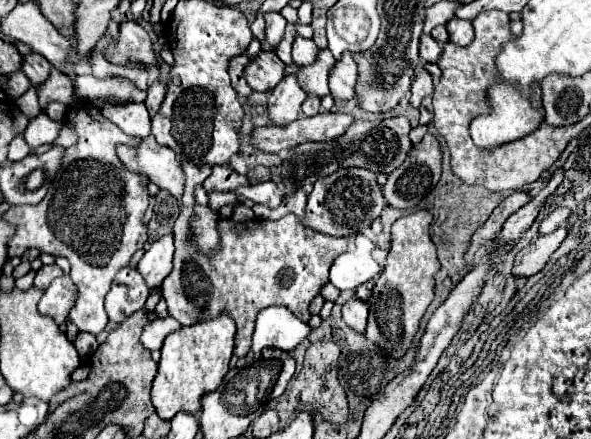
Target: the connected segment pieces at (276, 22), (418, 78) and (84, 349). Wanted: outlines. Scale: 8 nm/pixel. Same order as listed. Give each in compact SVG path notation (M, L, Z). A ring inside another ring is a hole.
M266 13L266 43L272 51L278 49L278 43L284 39L286 19L280 13Z
M418 67L412 81L412 97L410 97L412 107L420 107L426 95L432 95L432 77L424 67Z
M80 332L76 340L73 342L73 345L81 356L91 355L93 353L89 352L93 349L97 350L99 347L96 337L86 332Z

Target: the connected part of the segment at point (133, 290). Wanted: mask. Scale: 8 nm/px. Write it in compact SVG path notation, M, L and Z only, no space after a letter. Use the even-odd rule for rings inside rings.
M124 267L116 273L110 293L106 295L106 313L108 319L116 325L124 323L134 311L142 309L150 289L138 269Z

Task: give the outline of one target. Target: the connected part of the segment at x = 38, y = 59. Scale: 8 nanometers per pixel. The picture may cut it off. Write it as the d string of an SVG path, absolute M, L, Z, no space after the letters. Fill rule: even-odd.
M28 53L22 57L22 71L26 73L26 77L32 81L32 85L40 85L44 83L44 79L48 77L52 65L40 55L40 53Z

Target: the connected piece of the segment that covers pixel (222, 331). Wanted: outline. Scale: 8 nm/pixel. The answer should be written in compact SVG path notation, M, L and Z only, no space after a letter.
M220 313L210 321L182 327L164 339L158 373L152 383L152 403L162 419L172 419L178 411L200 411L202 395L218 389L228 373L228 363L234 351L234 335L236 325L232 317L228 313Z

